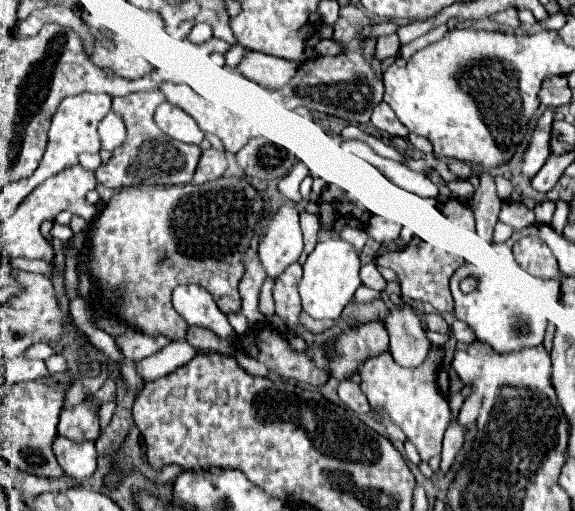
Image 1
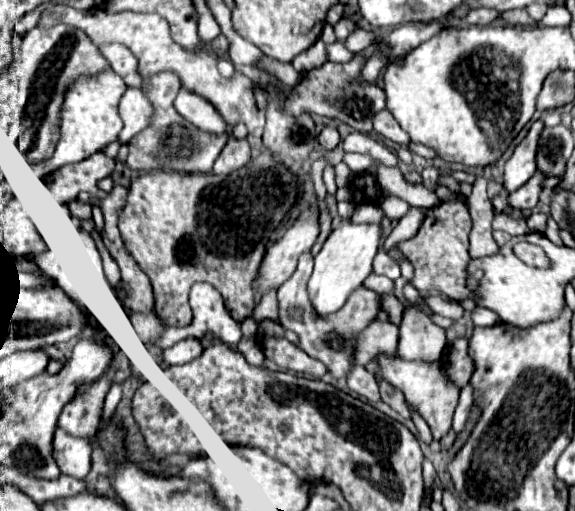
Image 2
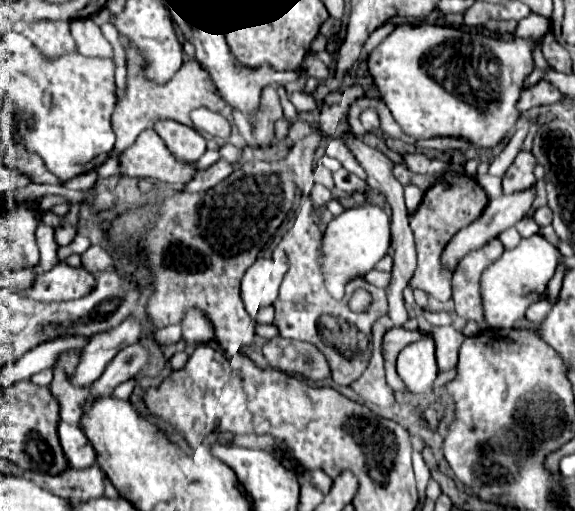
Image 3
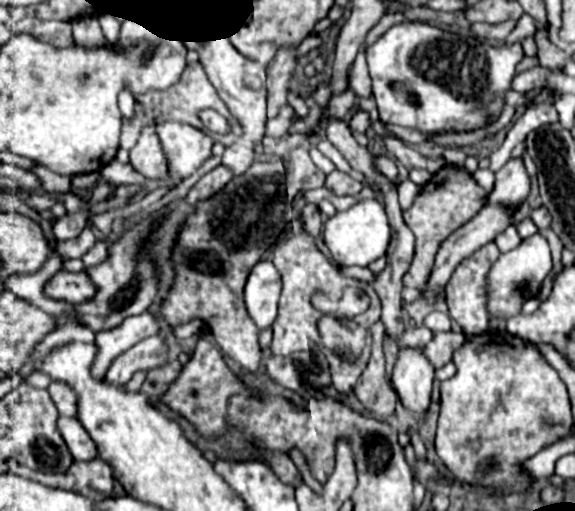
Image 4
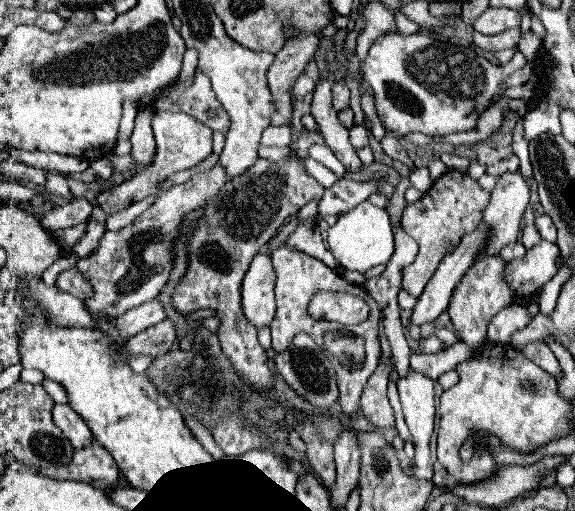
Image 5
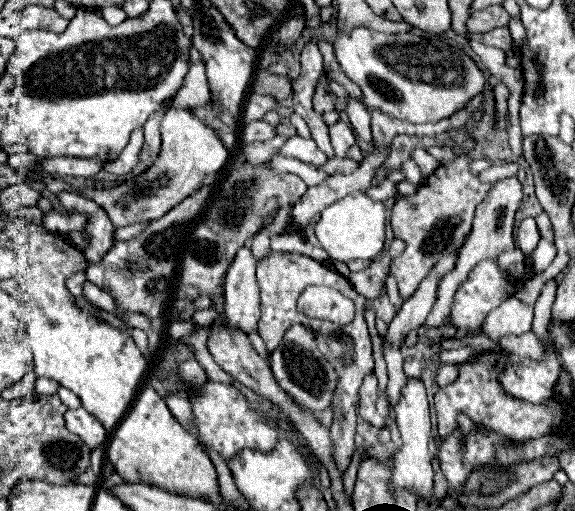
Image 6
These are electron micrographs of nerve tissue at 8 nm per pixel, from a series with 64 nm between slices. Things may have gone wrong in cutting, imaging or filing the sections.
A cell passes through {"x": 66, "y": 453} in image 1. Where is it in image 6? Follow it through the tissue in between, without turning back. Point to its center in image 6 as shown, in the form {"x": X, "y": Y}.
{"x": 90, "y": 429}

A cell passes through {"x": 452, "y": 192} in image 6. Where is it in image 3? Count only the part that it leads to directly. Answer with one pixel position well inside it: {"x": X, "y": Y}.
{"x": 454, "y": 201}

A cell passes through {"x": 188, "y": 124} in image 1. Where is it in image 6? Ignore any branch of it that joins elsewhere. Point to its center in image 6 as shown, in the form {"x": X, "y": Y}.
{"x": 191, "y": 149}

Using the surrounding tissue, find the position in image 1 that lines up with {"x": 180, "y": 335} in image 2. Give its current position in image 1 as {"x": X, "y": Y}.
{"x": 166, "y": 342}

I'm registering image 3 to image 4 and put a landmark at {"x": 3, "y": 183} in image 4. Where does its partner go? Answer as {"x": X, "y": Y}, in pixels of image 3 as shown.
{"x": 0, "y": 183}

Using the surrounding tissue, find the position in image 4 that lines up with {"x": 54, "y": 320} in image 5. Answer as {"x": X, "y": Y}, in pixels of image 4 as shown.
{"x": 55, "y": 328}

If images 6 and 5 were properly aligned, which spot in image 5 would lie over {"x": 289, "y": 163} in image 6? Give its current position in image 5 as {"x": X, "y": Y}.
{"x": 307, "y": 170}

